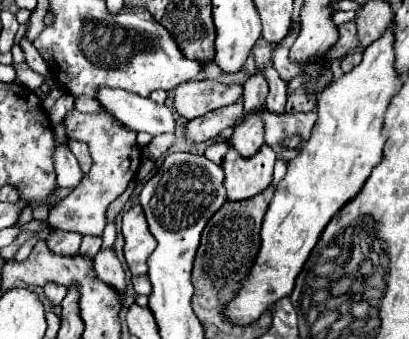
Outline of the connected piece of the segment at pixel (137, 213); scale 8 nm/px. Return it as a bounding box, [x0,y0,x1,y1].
[123,204,155,276]

